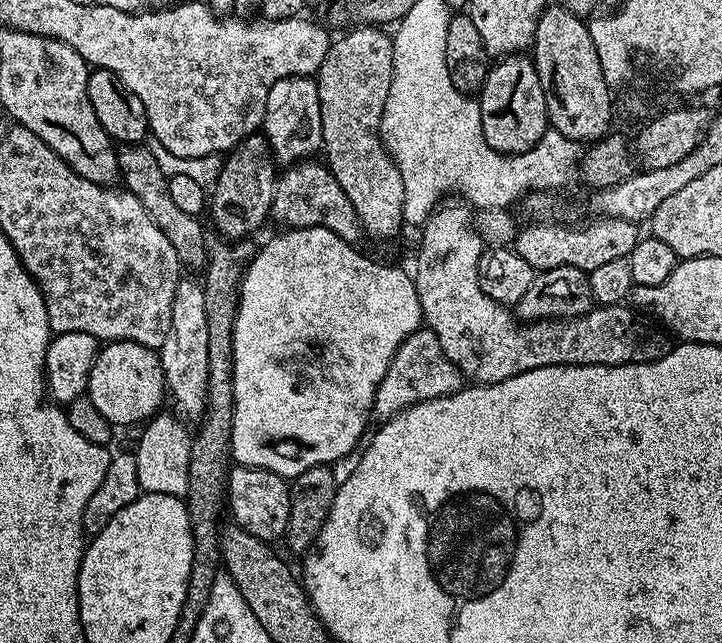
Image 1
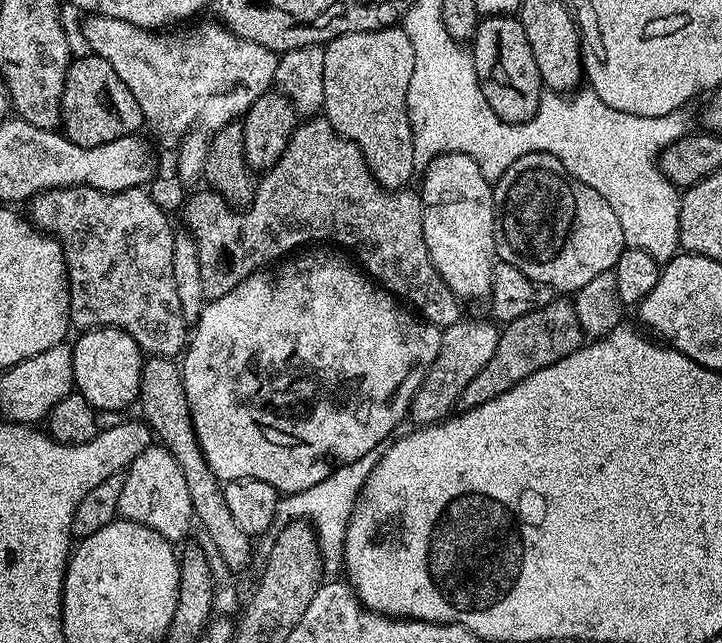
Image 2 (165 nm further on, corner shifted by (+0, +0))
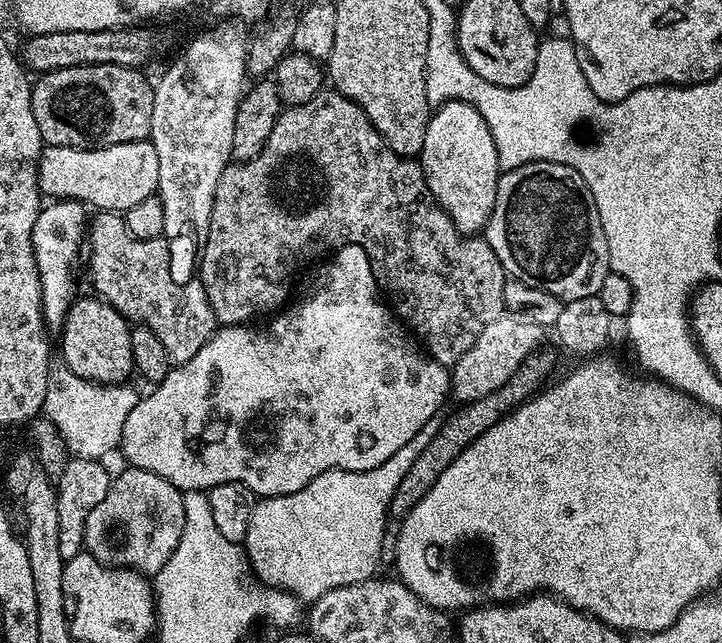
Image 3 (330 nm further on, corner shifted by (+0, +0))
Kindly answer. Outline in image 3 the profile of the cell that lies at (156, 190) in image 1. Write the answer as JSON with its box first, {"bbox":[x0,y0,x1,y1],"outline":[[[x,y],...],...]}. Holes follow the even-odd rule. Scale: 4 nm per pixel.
{"bbox":[198,90,506,366],"outline":[[[321,90],[317,96],[310,98],[310,102],[293,104],[281,111],[268,143],[256,157],[252,160],[229,163],[228,167],[222,170],[222,178],[218,178],[216,183],[214,206],[210,210],[208,219],[208,232],[203,238],[202,251],[198,256],[198,260],[200,259],[198,279],[206,290],[208,304],[217,321],[224,326],[244,326],[252,322],[248,320],[262,315],[263,312],[279,313],[289,303],[288,291],[292,288],[292,279],[295,278],[296,271],[303,264],[310,263],[309,265],[311,265],[317,258],[342,248],[345,244],[357,244],[362,246],[362,250],[366,250],[372,272],[376,275],[377,285],[381,293],[386,294],[387,303],[393,313],[419,337],[428,355],[434,357],[439,364],[445,366],[456,364],[458,358],[462,354],[466,354],[466,350],[474,344],[484,327],[490,322],[494,322],[494,318],[498,318],[505,311],[506,273],[502,262],[498,262],[498,254],[494,254],[487,239],[480,234],[458,234],[451,218],[443,212],[440,205],[436,203],[436,199],[430,194],[419,163],[407,156],[399,156],[384,141],[382,134],[378,134],[378,130],[372,125],[370,118],[366,118],[364,111],[353,100],[335,90]]]}

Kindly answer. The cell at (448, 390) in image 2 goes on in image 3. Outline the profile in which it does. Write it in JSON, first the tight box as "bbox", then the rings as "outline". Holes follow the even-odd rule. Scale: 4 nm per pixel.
{"bbox":[450,311,546,402],"outline":[[[505,311],[494,322],[490,322],[478,334],[472,346],[458,358],[458,362],[450,368],[451,399],[467,402],[477,400],[494,390],[498,390],[512,377],[514,370],[524,364],[530,353],[541,347],[540,339],[546,336],[545,329],[539,328],[530,318],[522,314]]]}

